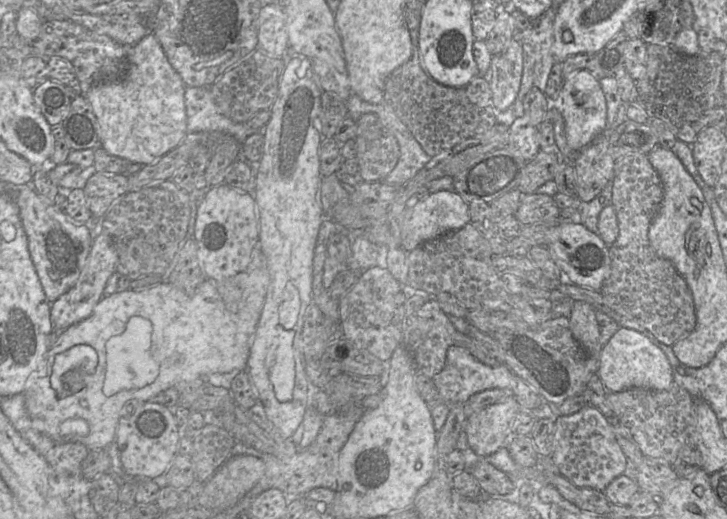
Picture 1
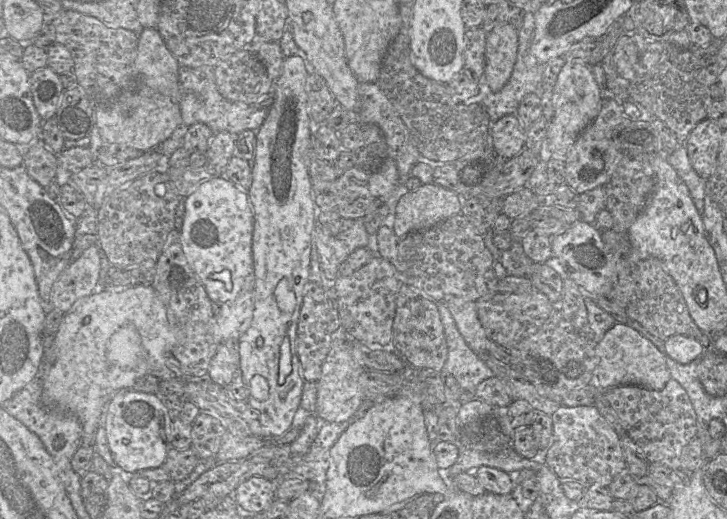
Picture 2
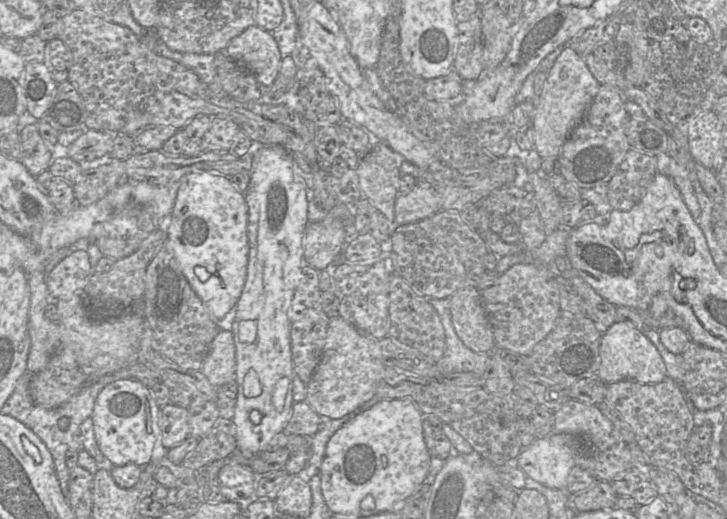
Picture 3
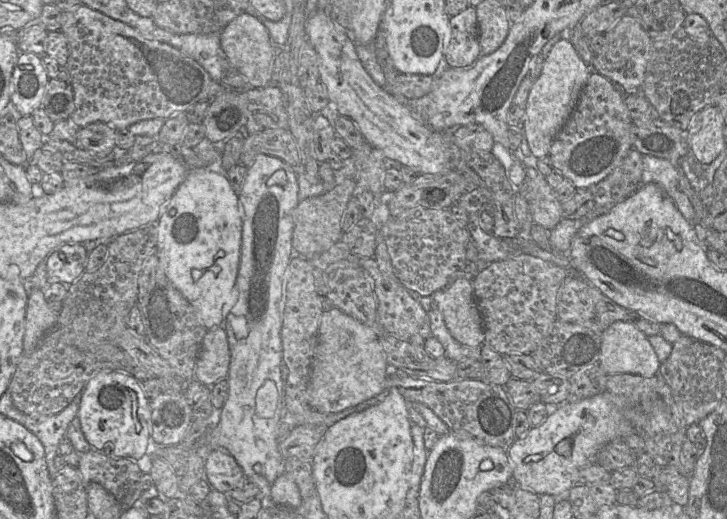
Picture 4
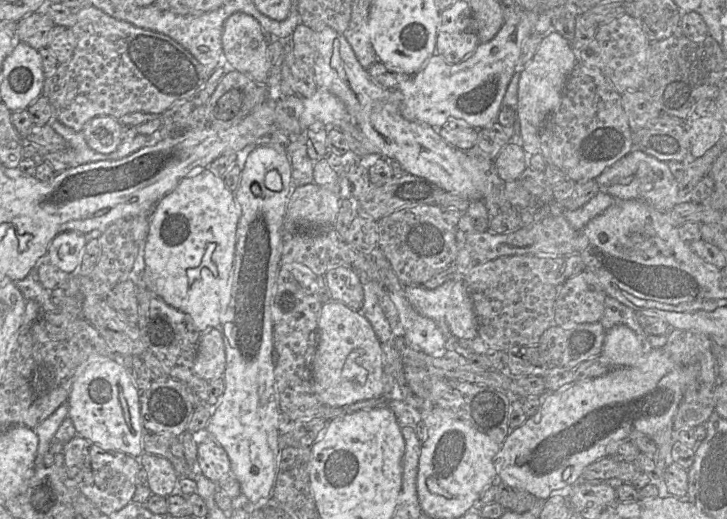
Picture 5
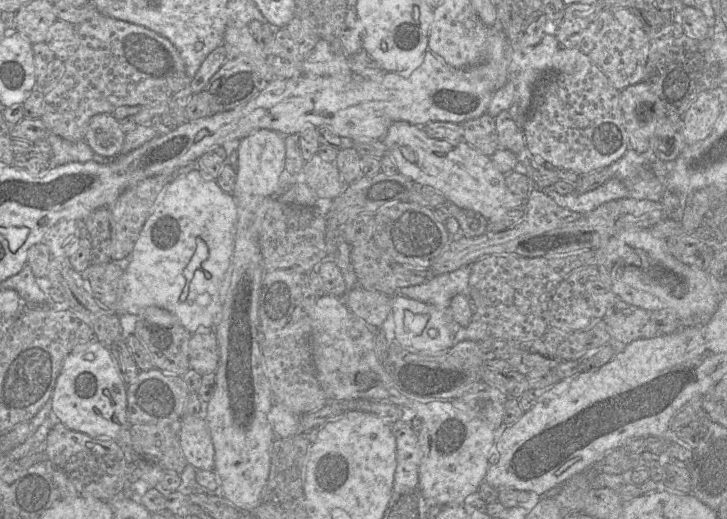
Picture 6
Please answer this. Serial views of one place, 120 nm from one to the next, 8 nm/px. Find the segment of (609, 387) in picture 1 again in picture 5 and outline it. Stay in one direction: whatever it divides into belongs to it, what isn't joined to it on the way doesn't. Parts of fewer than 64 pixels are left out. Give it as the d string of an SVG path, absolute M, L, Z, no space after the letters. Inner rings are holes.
M618 325L606 333L603 350L600 356L606 359L610 367L631 367L641 361L648 347L638 335L625 325Z

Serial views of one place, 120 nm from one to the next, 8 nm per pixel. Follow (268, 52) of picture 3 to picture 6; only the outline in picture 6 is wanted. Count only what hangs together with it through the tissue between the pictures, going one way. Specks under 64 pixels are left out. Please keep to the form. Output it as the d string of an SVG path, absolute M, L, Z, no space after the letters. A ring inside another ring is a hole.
M248 26L227 27L223 45L228 58L237 58L248 63L265 82L270 82L275 78L272 68Z

